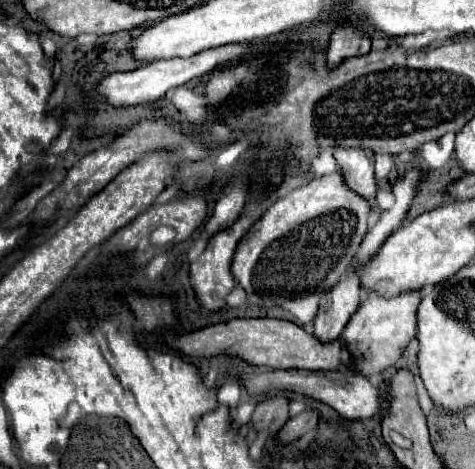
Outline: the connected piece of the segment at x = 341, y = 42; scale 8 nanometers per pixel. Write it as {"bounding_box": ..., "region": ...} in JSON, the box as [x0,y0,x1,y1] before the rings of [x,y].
{"bounding_box":[326,24,370,68],"region":[[[336,24],[334,32],[330,34],[330,48],[326,60],[330,68],[334,68],[348,56],[360,56],[368,52],[370,52],[370,36],[364,30],[352,28],[352,24]]]}

